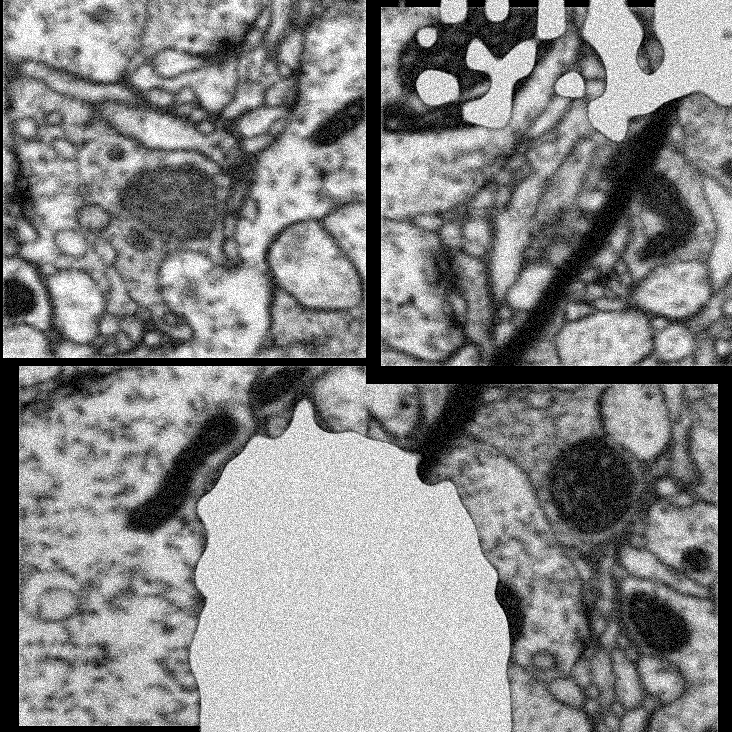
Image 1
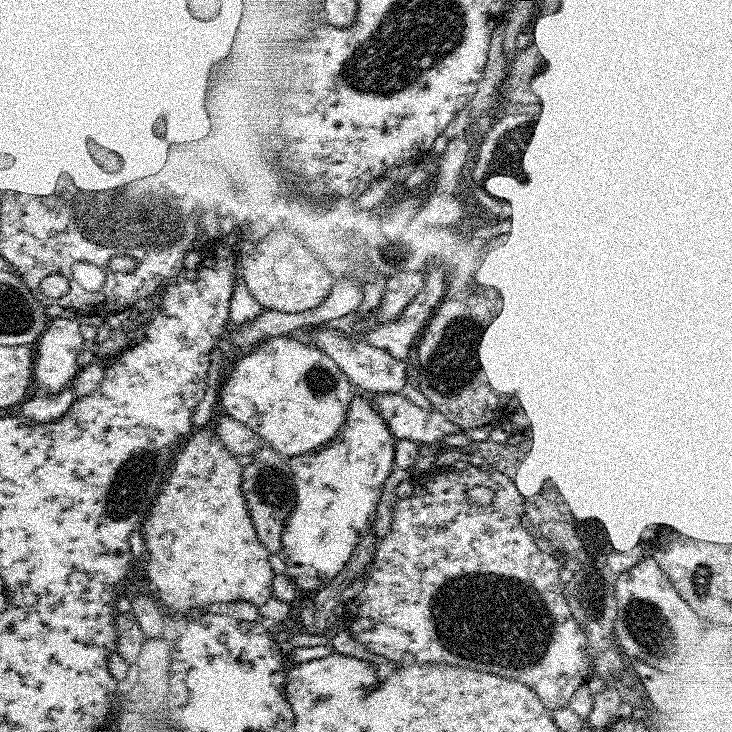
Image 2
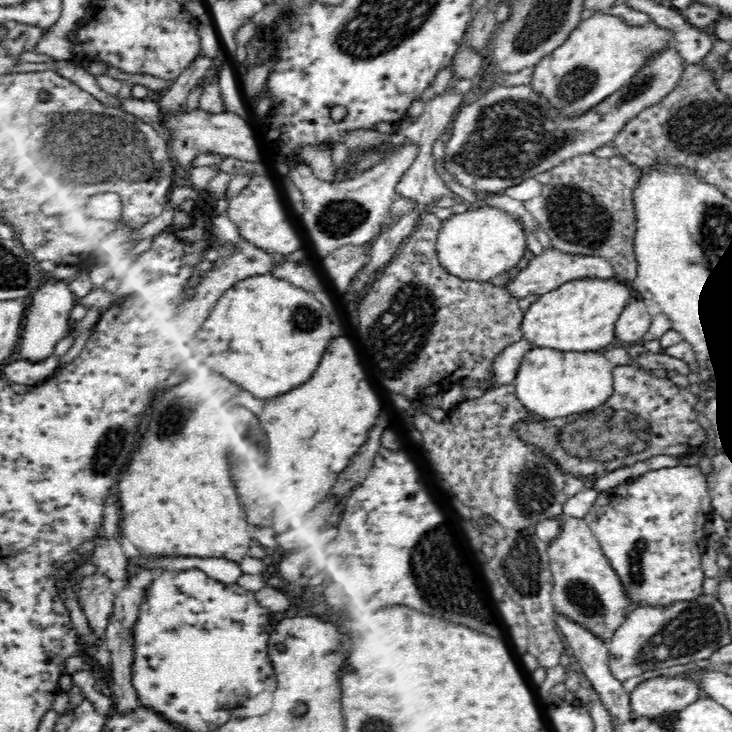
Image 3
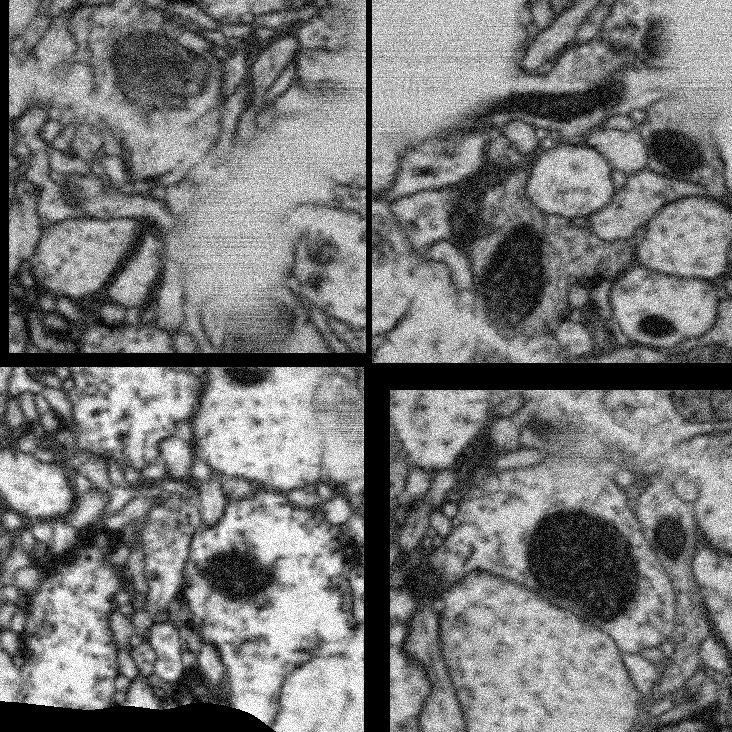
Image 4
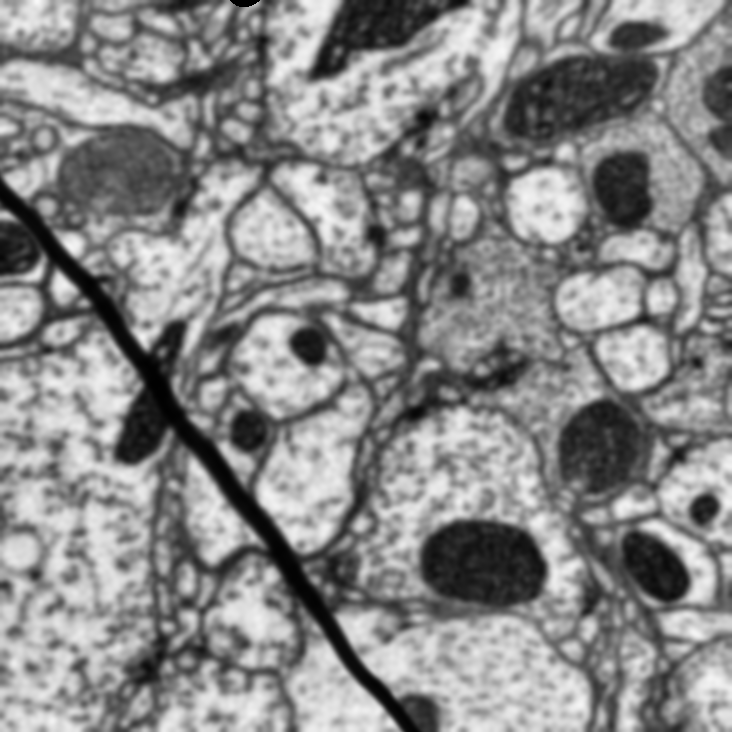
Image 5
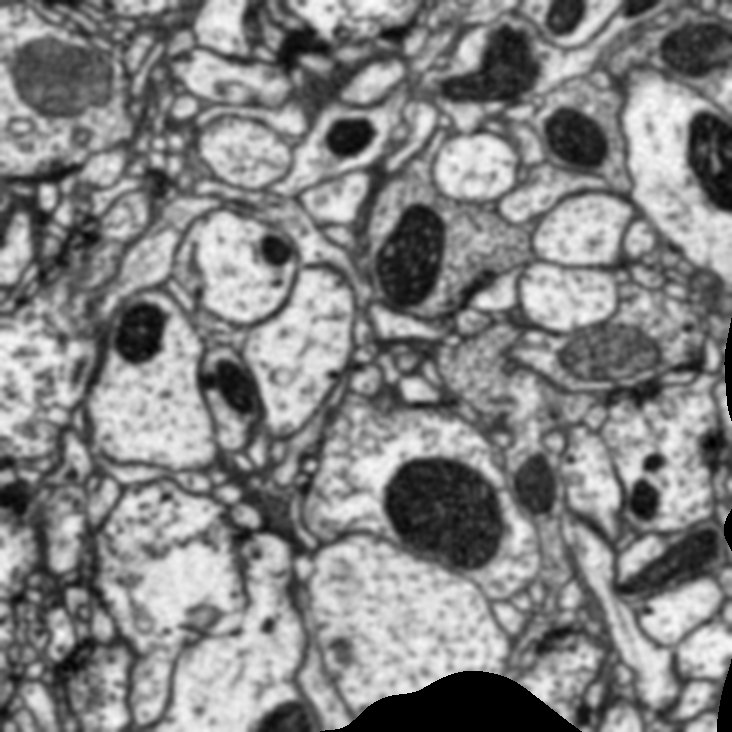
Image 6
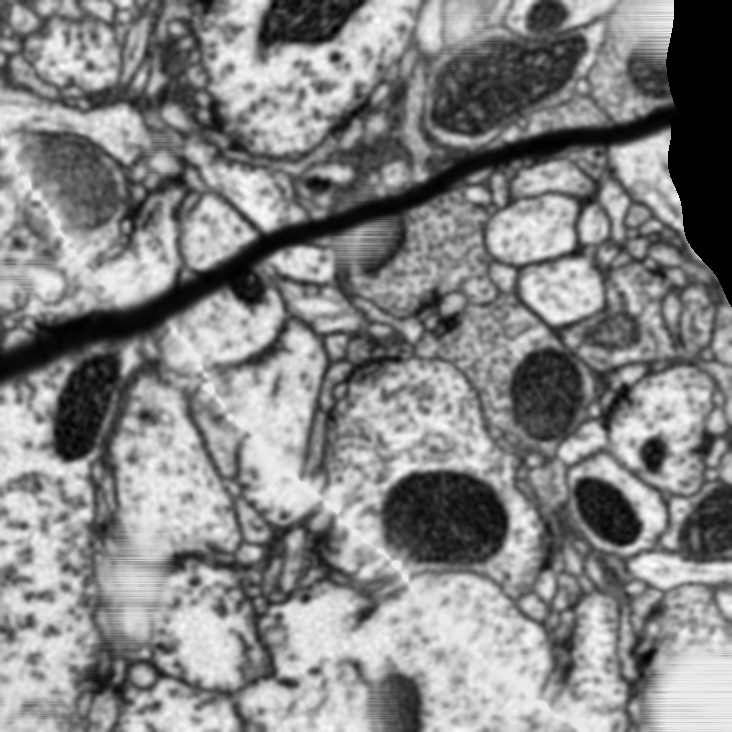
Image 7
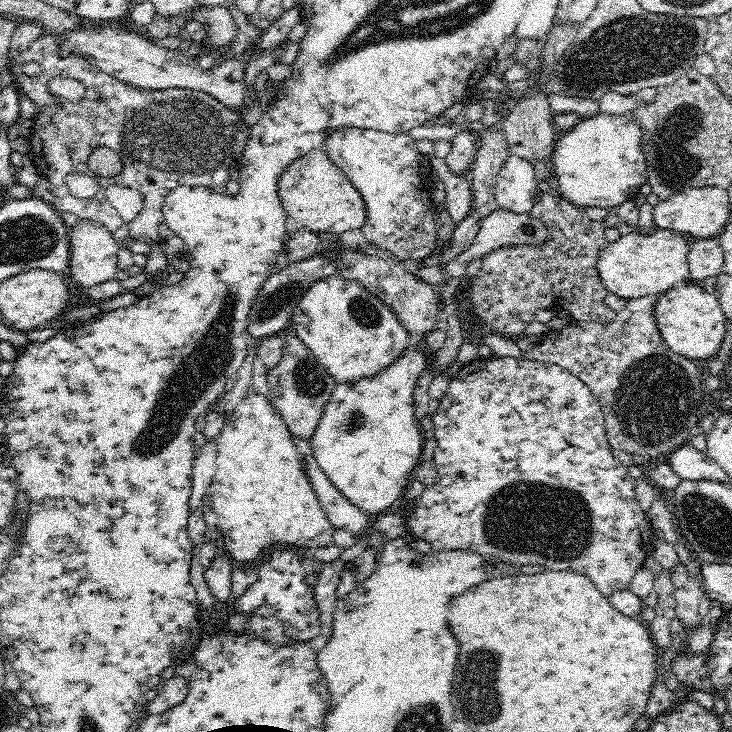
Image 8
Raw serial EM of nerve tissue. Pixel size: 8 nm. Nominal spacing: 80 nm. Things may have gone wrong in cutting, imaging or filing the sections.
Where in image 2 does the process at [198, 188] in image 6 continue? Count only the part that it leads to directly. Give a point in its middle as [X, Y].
[373, 370]

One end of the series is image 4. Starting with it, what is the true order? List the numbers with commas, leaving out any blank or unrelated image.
4, 6, 3, 2, 7, 5, 8, 1

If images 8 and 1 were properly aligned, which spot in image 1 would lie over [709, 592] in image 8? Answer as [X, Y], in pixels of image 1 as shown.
[651, 690]

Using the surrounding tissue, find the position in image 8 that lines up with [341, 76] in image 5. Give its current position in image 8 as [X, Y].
[390, 39]

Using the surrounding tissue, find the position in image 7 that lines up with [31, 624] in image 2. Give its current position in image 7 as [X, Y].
[3, 576]

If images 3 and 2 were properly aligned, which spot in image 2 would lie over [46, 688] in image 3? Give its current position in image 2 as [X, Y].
[80, 728]

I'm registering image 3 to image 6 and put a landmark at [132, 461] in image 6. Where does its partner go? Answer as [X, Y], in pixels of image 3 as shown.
[162, 547]

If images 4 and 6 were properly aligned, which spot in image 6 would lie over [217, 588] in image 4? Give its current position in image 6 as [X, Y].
[110, 568]

